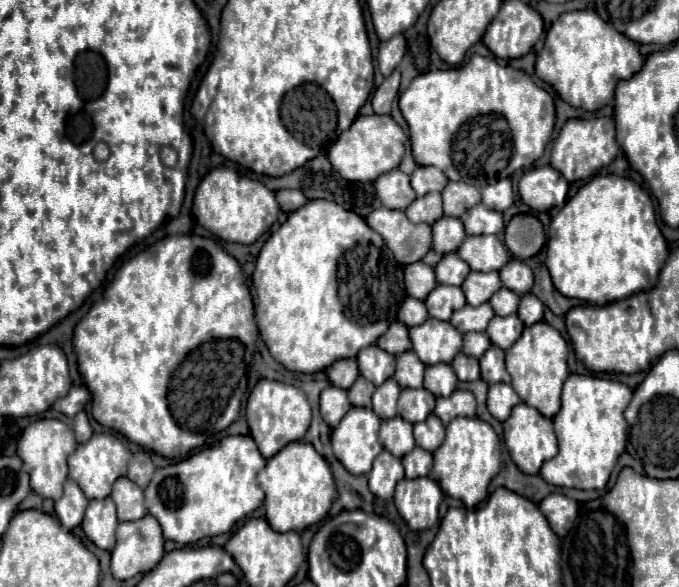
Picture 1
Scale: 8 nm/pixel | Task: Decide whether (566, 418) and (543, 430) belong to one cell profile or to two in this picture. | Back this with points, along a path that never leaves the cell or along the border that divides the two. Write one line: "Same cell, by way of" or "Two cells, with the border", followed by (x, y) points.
Two cells, with the border (538, 474), (540, 472), (541, 466), (547, 460), (550, 460), (552, 457), (555, 457), (558, 452), (558, 440), (554, 431), (554, 424), (552, 419)

